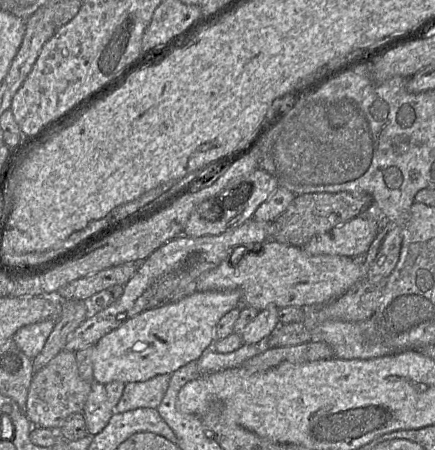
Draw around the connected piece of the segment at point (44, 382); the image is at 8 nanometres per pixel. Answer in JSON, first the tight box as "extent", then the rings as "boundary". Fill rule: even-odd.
{"extent":[25,350,92,429],"boundary":[[[62,350],[46,366],[34,372],[26,403],[25,415],[33,427],[58,429],[74,413],[82,413],[92,383],[80,377],[76,352]]]}

